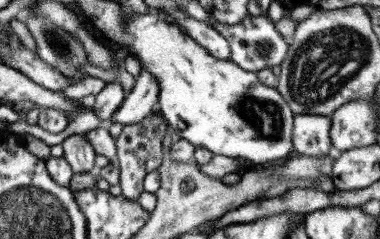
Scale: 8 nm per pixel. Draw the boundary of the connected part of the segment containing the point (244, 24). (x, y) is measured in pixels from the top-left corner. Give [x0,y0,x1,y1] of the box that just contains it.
[205,16,288,72]

